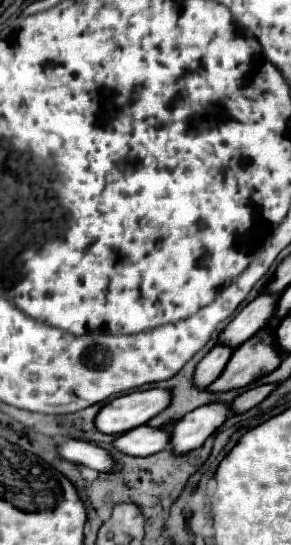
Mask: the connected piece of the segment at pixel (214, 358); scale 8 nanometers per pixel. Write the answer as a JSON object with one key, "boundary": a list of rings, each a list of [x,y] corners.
{"boundary":[[[217,344],[217,346],[199,362],[199,366],[197,366],[197,370],[195,370],[195,384],[205,384],[205,386],[213,384],[213,382],[219,378],[219,374],[223,372],[225,364],[229,362],[231,354],[233,354],[233,348],[231,348],[231,346]]]}

